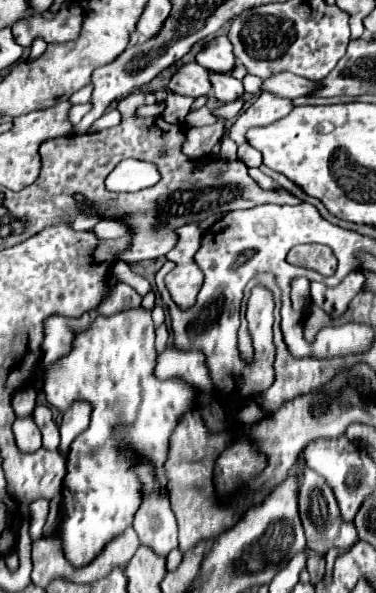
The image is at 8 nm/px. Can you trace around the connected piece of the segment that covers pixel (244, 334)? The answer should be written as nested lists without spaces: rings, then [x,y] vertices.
[[[241,310],[241,328],[239,328],[239,350],[245,358],[249,358],[249,346],[251,346],[251,336],[247,330],[247,322],[245,322],[245,310]]]

